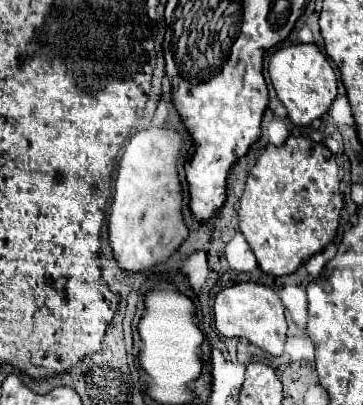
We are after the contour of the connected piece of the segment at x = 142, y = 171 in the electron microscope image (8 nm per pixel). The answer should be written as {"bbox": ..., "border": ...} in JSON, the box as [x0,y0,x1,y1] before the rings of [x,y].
{"bbox":[109,126,187,272],"border":[[[149,126],[135,132],[125,146],[109,216],[109,244],[125,272],[139,272],[165,262],[187,238],[181,212],[183,188],[177,172],[177,158],[183,144],[181,132],[167,126]]]}

